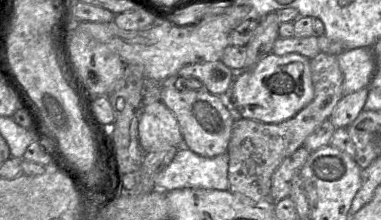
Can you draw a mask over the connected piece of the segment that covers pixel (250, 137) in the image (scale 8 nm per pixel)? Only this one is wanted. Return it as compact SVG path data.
M324 52L310 59L311 77L314 87L312 101L295 116L277 124L263 123L249 118L236 119L231 132L227 154L229 156L229 190L241 193L255 203L271 200L271 178L282 161L303 147L305 139L324 120L328 119L343 97L343 73L337 56Z

